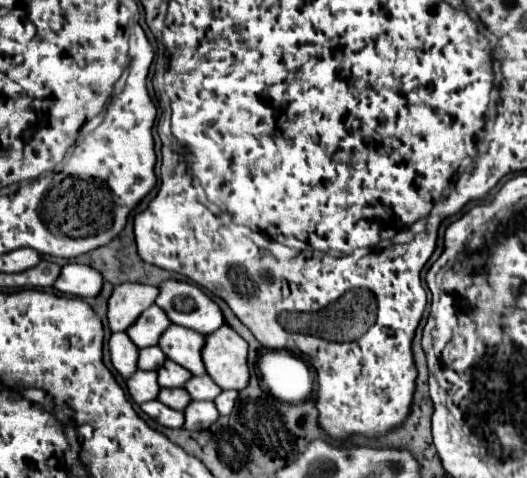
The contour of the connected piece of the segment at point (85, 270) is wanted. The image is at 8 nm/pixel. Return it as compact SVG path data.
M68 263L62 267L54 287L64 295L96 297L102 289L102 283L104 283L102 275L98 275L92 267L80 263Z

